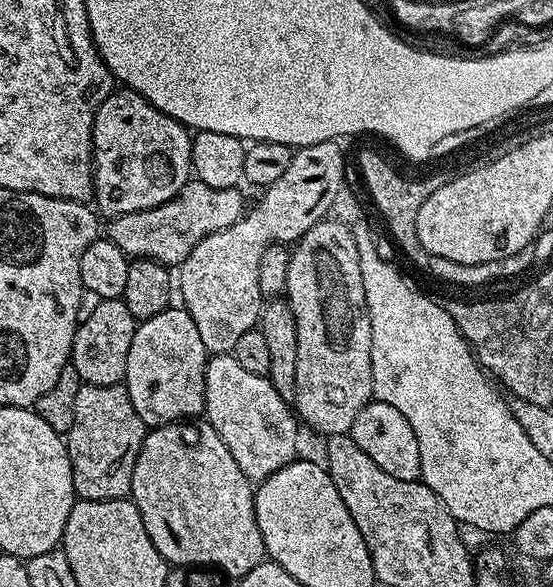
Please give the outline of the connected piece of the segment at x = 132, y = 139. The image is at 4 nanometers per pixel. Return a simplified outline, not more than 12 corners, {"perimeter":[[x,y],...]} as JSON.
{"perimeter":[[132,89],[95,116],[94,204],[155,209],[192,180],[193,133]]}

